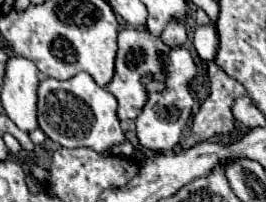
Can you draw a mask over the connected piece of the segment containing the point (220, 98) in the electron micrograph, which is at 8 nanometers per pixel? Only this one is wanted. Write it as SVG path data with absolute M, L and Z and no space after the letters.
M215 63L207 65L207 75L209 75L209 95L201 103L199 113L191 121L191 129L181 143L183 149L189 149L215 135L227 135L235 129L231 105L235 103L237 97L245 95L245 87L233 77L229 77Z

